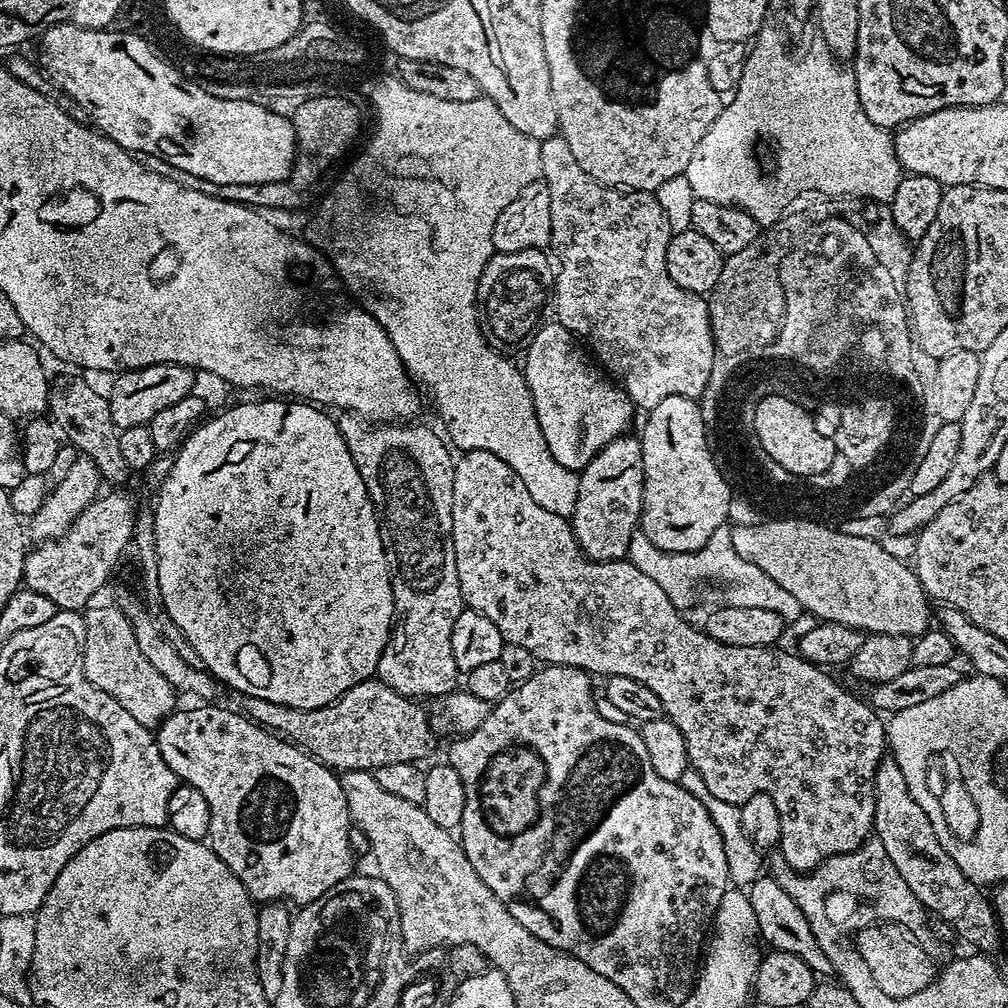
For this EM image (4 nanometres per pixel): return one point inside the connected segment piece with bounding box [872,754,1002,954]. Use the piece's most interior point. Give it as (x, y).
(901, 825)

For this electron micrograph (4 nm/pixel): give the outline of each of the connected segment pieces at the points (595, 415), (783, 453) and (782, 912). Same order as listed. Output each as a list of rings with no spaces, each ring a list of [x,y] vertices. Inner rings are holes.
[[[545,322],[522,359],[542,438],[546,438],[546,446],[550,446],[556,462],[573,470],[584,468],[611,440],[629,431],[628,423],[634,413],[632,399],[593,363],[581,341],[566,326]]]
[[[780,399],[765,400],[757,412],[757,431],[760,431],[762,448],[775,462],[783,464],[785,470],[790,470],[793,474],[820,474],[830,466],[837,450],[833,437],[823,430],[825,431],[818,423],[817,417],[798,403],[789,404],[787,400]]]
[[[764,874],[759,879],[753,881],[748,892],[750,902],[754,906],[754,914],[758,922],[761,939],[768,944],[773,951],[788,954],[797,954],[798,958],[810,966],[817,976],[833,973],[832,960],[826,954],[821,941],[818,940],[813,930],[806,920],[806,915],[795,904],[794,898],[786,894],[786,890],[781,888],[772,875]]]

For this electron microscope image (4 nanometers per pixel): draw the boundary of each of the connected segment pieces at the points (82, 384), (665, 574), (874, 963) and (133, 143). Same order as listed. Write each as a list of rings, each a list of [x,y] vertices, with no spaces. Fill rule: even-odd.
[[[81,377],[60,378],[57,381],[55,379],[49,389],[48,409],[57,429],[69,443],[75,445],[83,457],[95,463],[95,468],[99,470],[100,477],[105,483],[122,484],[128,476],[130,477],[130,469],[122,457],[122,450],[119,449],[119,431],[110,415],[107,397],[99,395],[87,379]]]
[[[727,523],[714,530],[709,542],[696,552],[664,552],[643,533],[638,532],[632,537],[628,547],[627,559],[638,567],[642,574],[647,574],[662,587],[676,608],[687,610],[698,598],[698,590],[708,582],[726,582],[729,586],[727,601],[734,605],[744,606],[744,564],[748,560],[742,558],[734,548],[733,527]]]
[[[878,923],[862,928],[855,933],[856,952],[859,963],[870,966],[870,974],[874,974],[874,982],[886,994],[894,998],[906,998],[910,994],[918,994],[918,990],[926,990],[936,981],[938,966],[930,960],[915,942],[915,939],[899,924]]]
[[[65,22],[46,29],[43,36],[39,37],[39,44],[40,56],[44,59],[42,68],[55,87],[59,91],[70,95],[74,102],[86,110],[91,127],[98,132],[103,132],[114,142],[118,142],[118,146],[122,146],[127,152],[142,151],[147,154],[160,155],[170,166],[176,166],[179,170],[194,174],[214,185],[278,183],[287,181],[291,177],[298,153],[294,124],[283,124],[280,116],[271,116],[272,112],[267,113],[265,109],[260,107],[240,108],[239,102],[233,106],[226,106],[221,101],[200,100],[200,92],[192,92],[192,84],[176,84],[176,80],[180,80],[180,76],[176,76],[176,72],[172,72],[172,68],[164,68],[164,64],[160,64],[160,60],[156,60],[156,56],[152,56],[152,52],[147,52],[144,44],[140,44],[140,40],[132,40],[132,36],[92,36],[92,32],[89,32],[86,28],[71,22]]]

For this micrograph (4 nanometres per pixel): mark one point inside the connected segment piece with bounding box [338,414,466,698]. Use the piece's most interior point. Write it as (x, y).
(406, 468)

